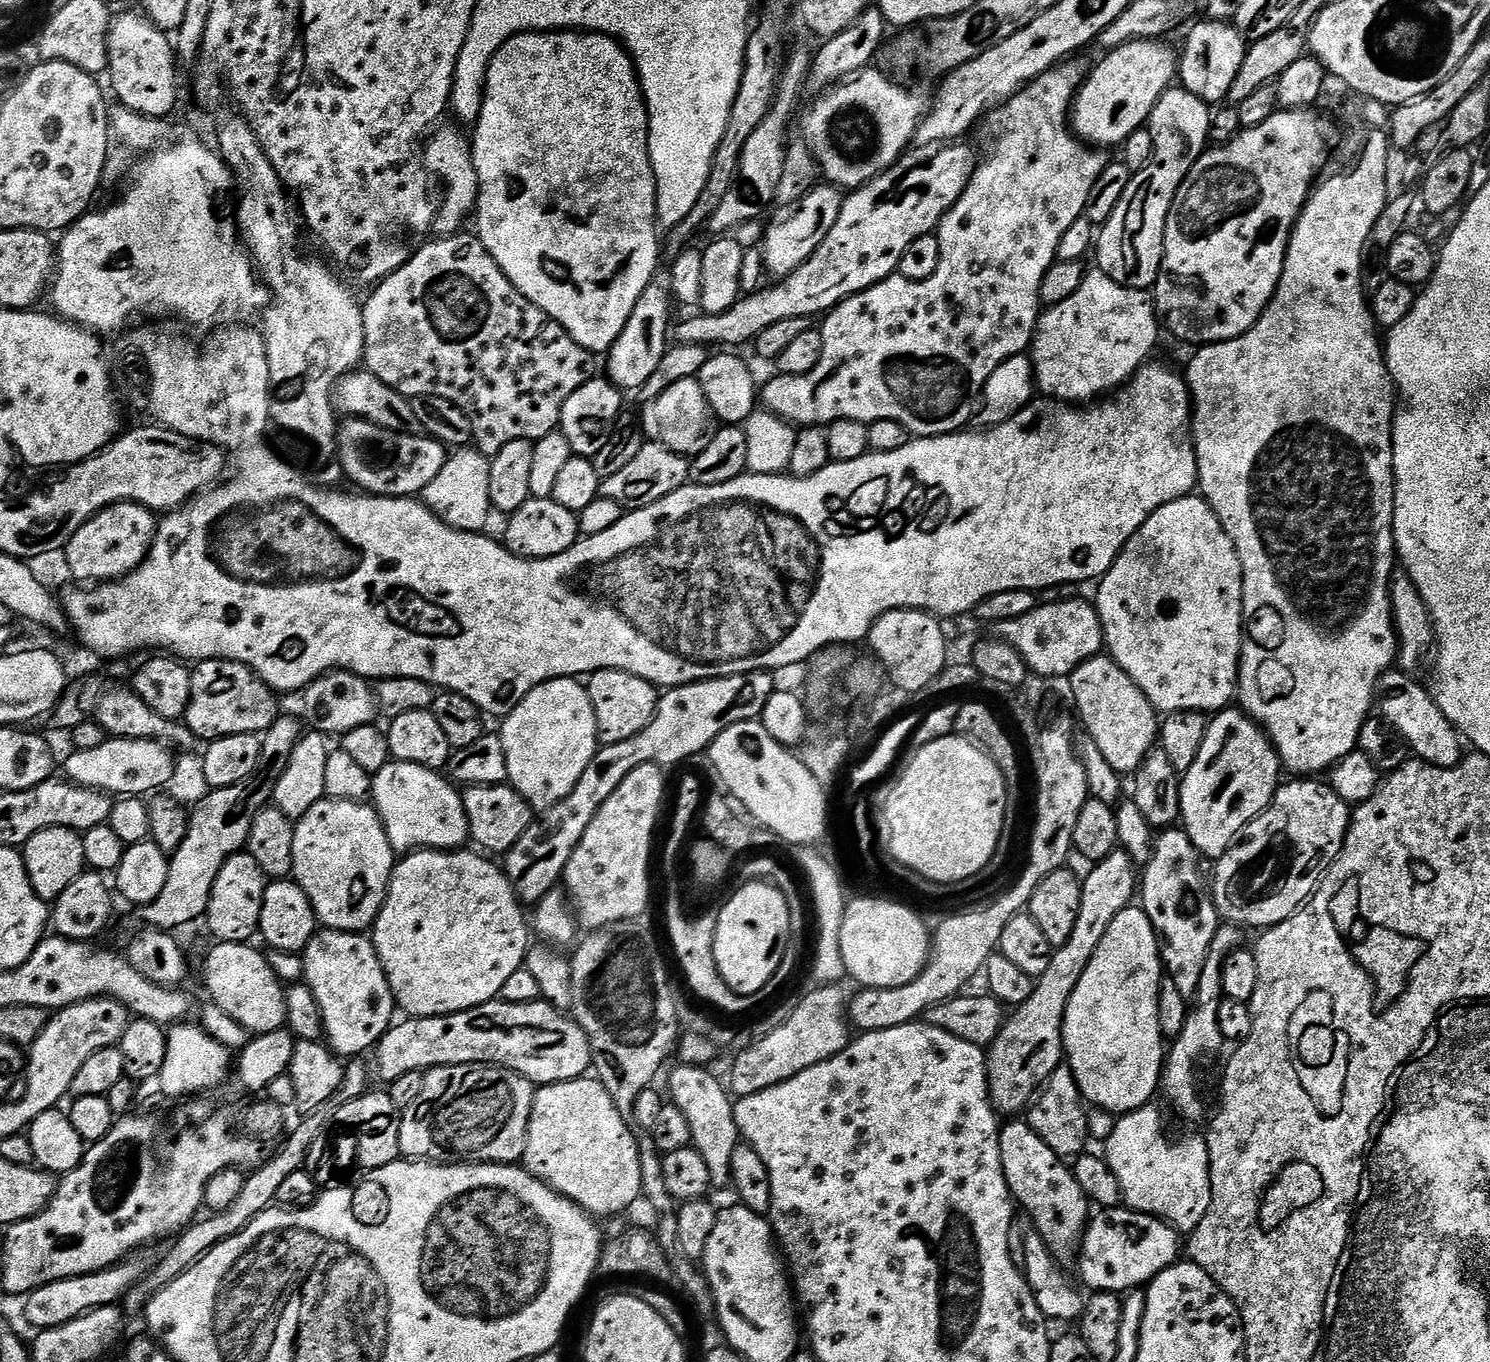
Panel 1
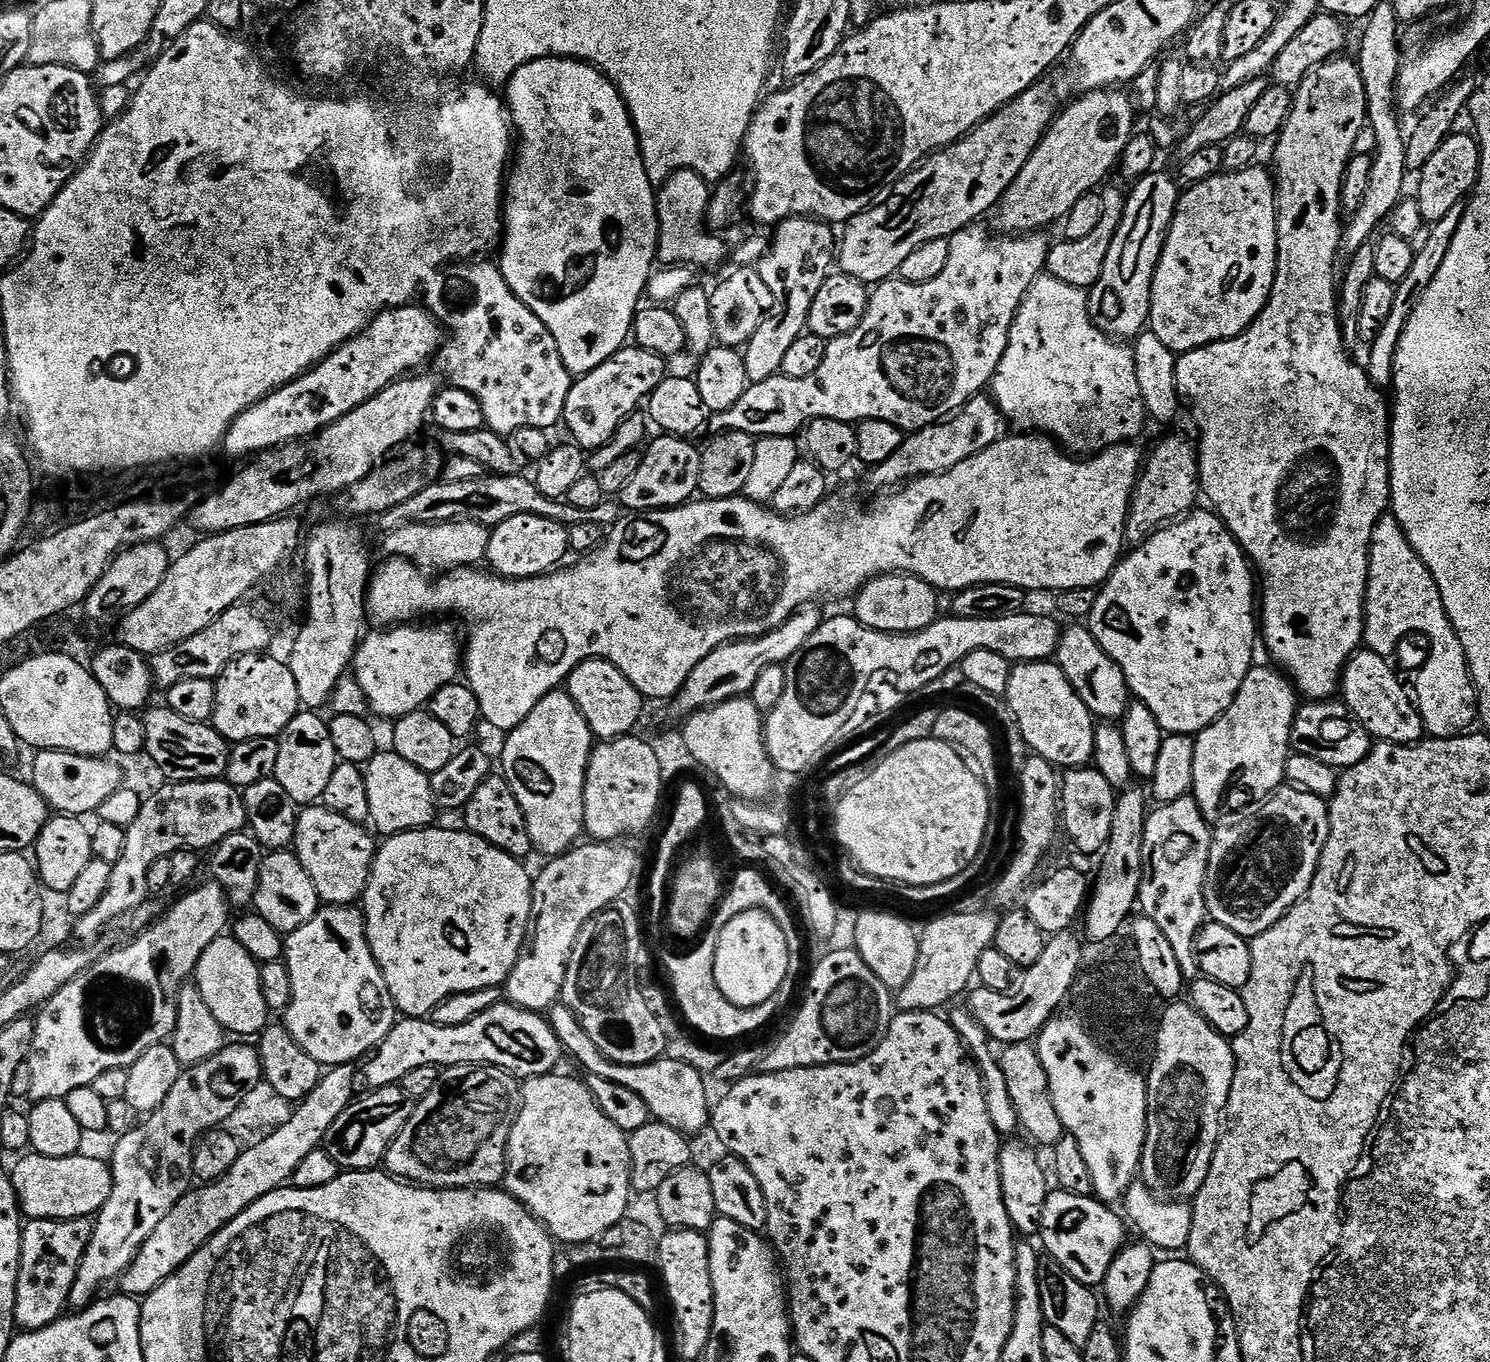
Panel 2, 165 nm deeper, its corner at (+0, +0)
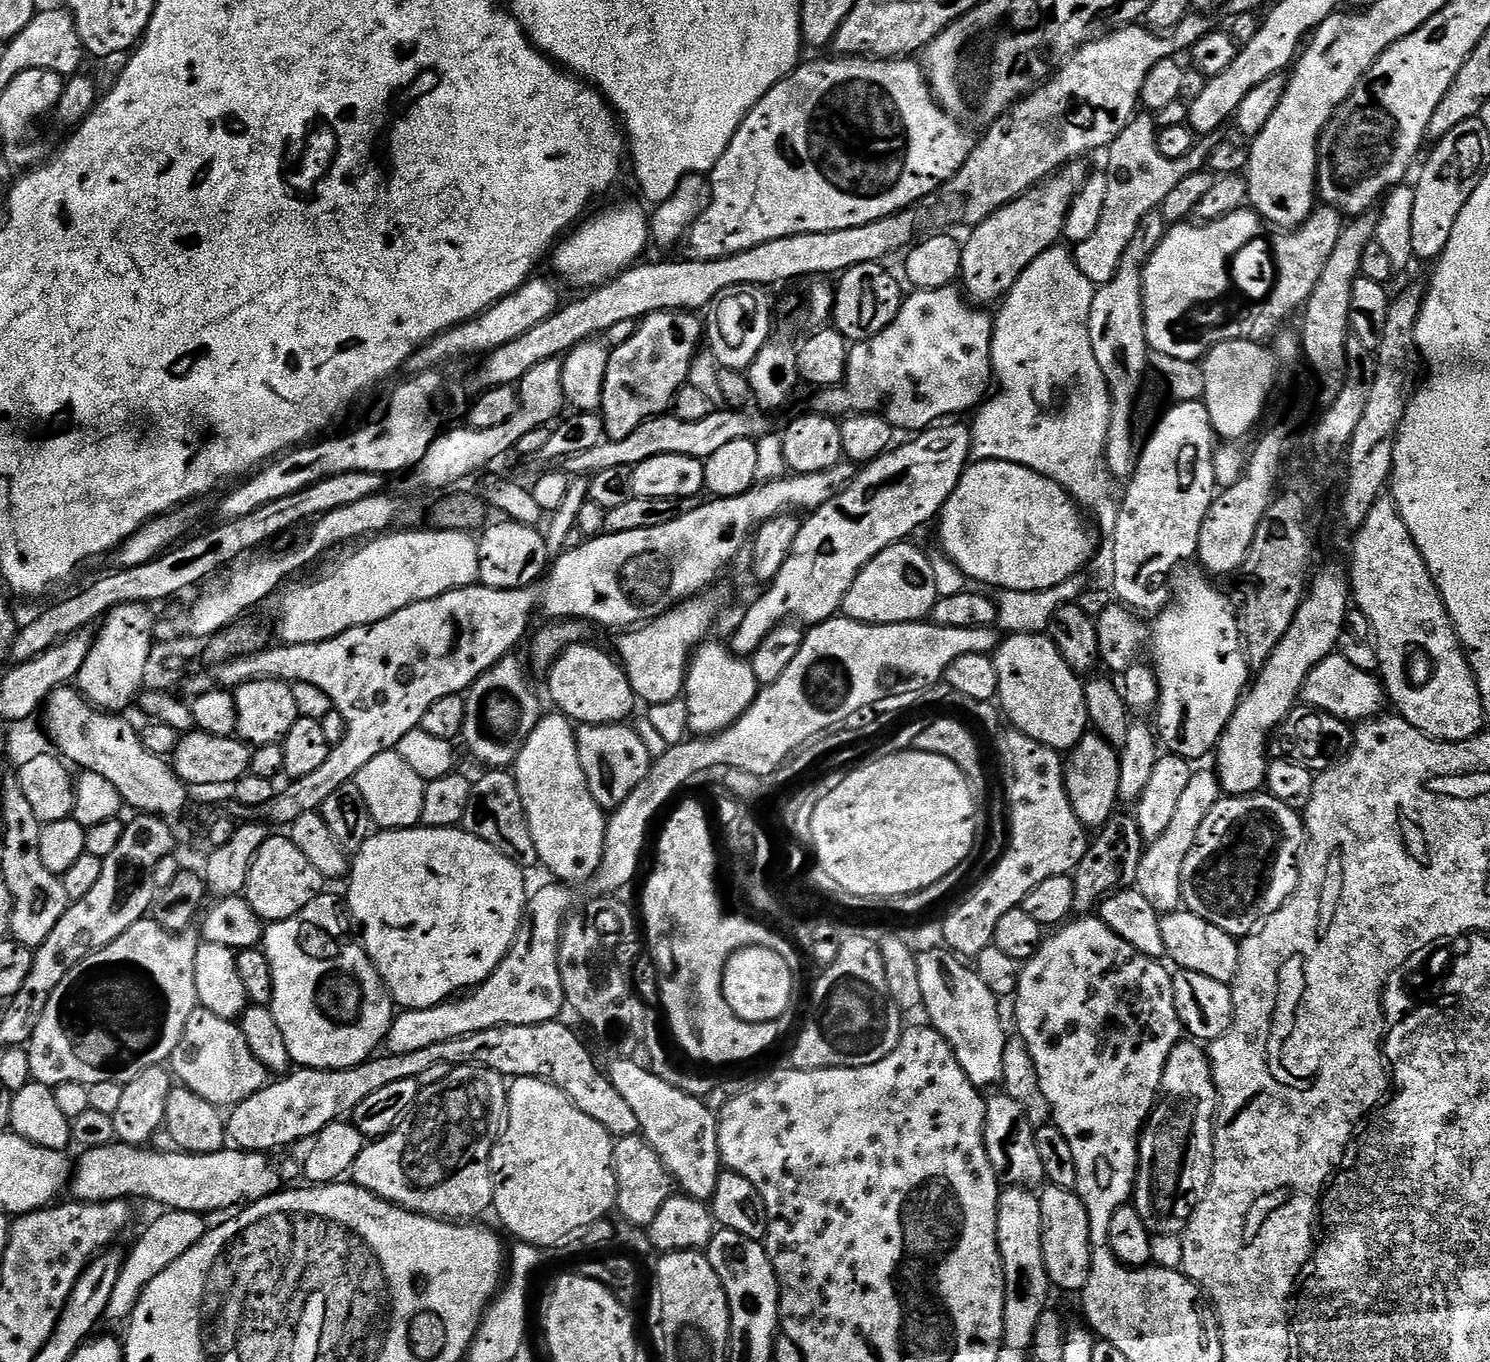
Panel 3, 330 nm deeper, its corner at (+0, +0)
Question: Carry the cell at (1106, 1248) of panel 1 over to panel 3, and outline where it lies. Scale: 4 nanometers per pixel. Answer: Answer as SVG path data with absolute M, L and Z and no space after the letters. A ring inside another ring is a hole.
M1048 1186L1039 1193L1039 1197L1042 1206L1042 1254L1048 1279L1064 1292L1083 1293L1092 1253L1090 1220L1086 1214L1086 1206L1071 1188Z

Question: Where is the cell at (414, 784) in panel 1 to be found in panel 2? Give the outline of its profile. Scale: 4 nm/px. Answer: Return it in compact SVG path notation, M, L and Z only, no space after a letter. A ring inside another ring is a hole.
M380 750L373 760L368 761L363 774L366 782L366 798L370 798L370 824L381 837L387 838L396 836L400 832L427 828L435 821L432 819L438 815L438 809L432 789L432 777L429 773L418 770L418 766L410 766L410 762L406 762L406 758L402 758L396 752Z

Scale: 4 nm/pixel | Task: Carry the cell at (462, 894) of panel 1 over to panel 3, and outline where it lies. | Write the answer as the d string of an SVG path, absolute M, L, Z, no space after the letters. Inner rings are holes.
M417 826L415 828L380 830L369 836L361 848L355 849L350 860L350 871L346 877L346 883L348 883L346 907L351 919L359 927L360 924L364 927L364 940L362 939L364 953L372 960L372 964L376 967L376 973L380 975L381 982L388 990L388 995L401 1009L433 1008L436 1004L445 1003L461 990L471 990L477 984L481 984L504 961L506 954L512 948L512 943L516 941L520 924L524 920L524 910L528 907L530 888L524 885L524 876L526 876L525 869L515 864L510 858L506 858L506 854L494 850L494 846L490 846L490 842L482 842L482 838L465 832L460 826L454 828Z

